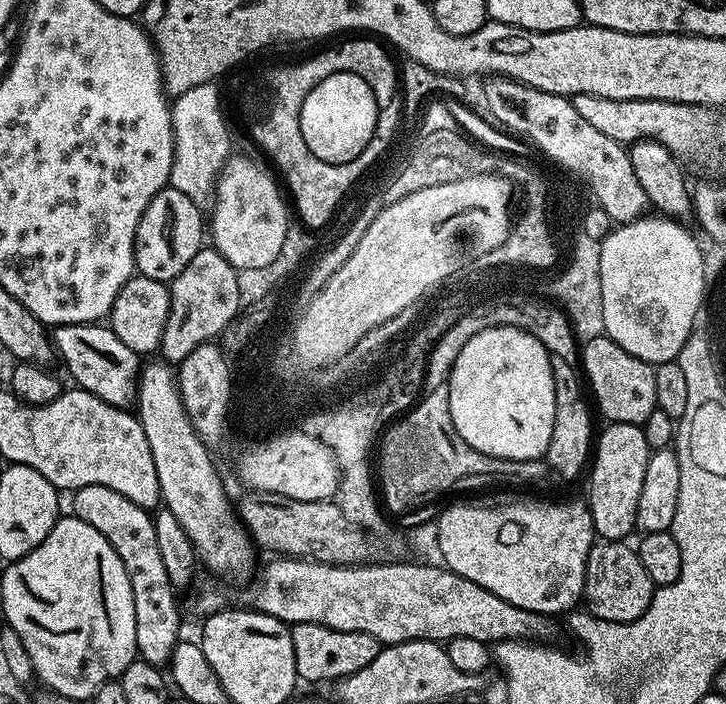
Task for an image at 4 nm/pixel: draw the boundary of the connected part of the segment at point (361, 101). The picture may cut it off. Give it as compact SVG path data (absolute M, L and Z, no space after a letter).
M349 72L330 74L330 78L324 78L322 82L318 82L314 90L310 90L310 94L306 94L302 102L299 122L302 138L306 140L309 153L314 158L320 158L322 162L330 164L353 162L354 158L358 158L360 154L367 151L369 142L376 135L378 109L372 88L361 74L350 74Z

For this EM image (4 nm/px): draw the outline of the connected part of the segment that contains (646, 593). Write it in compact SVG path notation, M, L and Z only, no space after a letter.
M624 542L593 543L586 562L583 599L587 611L610 623L628 624L639 619L650 606L654 593L652 579L646 574L646 566L642 566L639 551L628 546Z

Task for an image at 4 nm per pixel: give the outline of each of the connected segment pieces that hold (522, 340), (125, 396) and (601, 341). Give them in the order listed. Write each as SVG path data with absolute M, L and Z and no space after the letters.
M500 324L497 328L485 326L465 342L458 354L458 358L454 362L452 373L449 374L446 385L446 406L450 410L450 418L454 422L454 430L458 430L458 434L462 436L469 446L474 450L478 450L480 455L527 462L534 462L536 459L539 461L545 455L547 446L550 444L551 431L554 430L555 424L556 387L552 377L552 357L548 355L546 346L542 346L542 342L538 342L538 338L534 333L529 332L527 327L511 328L508 324Z
M100 322L59 325L54 332L54 348L59 359L60 356L64 359L69 374L76 379L75 383L84 391L102 398L116 408L128 410L137 403L142 373L141 357L130 350L122 338L115 336L111 327Z
M606 335L583 341L582 364L583 360L583 375L586 377L587 387L588 384L592 387L592 392L596 395L596 404L605 416L605 421L614 424L643 425L644 420L657 411L654 394L656 370L653 365L642 362L642 358L634 358L634 354L626 354L626 350L618 346L618 342Z

